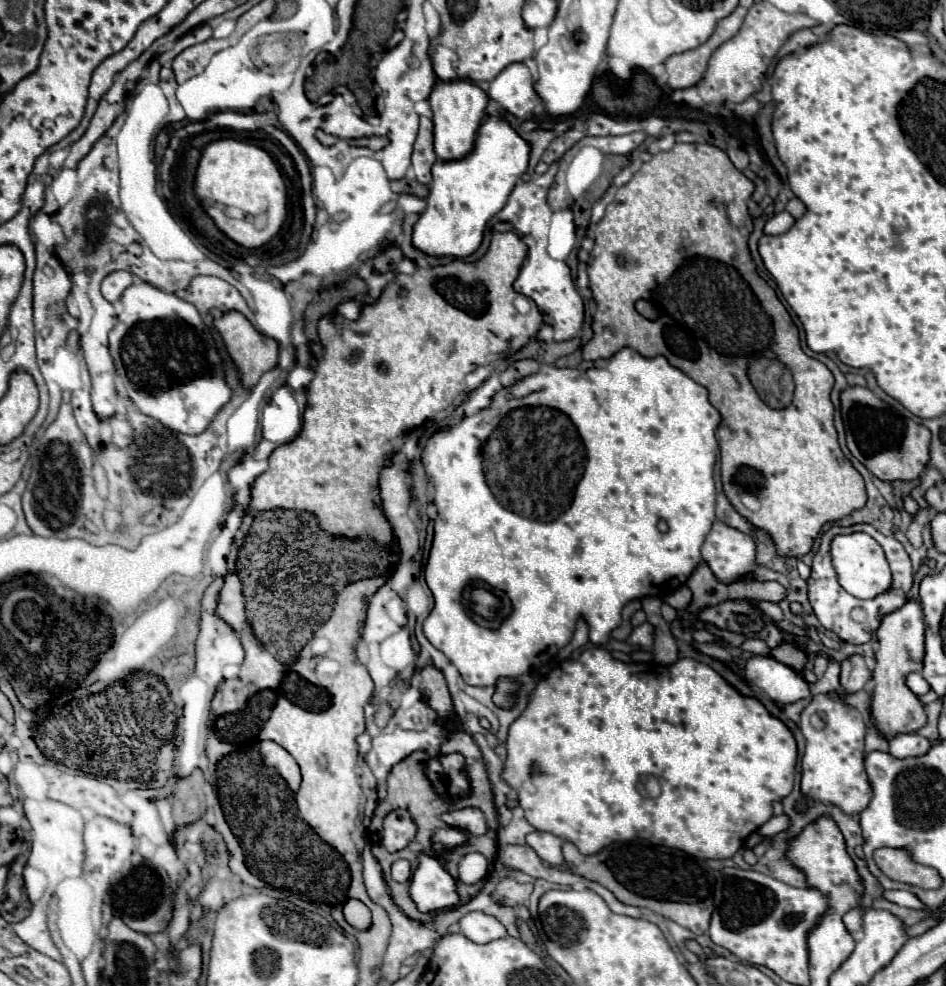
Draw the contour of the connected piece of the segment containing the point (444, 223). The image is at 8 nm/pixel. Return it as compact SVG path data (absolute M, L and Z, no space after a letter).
M489 116L477 134L471 154L455 162L435 162L431 168L431 188L427 208L413 226L411 244L427 256L467 258L483 238L489 218L493 218L507 202L515 182L525 174L529 162L529 144L499 116Z

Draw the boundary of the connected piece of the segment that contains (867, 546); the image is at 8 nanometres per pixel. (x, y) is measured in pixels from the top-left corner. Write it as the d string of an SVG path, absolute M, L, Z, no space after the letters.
M849 534L849 536L835 536L831 544L831 556L833 566L839 576L839 584L853 596L859 599L871 599L891 588L891 570L889 562L885 558L883 548L877 540L873 540L869 534Z

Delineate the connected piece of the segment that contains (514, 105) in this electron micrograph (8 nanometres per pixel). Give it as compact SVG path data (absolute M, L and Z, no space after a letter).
M525 64L507 66L495 80L489 82L487 96L493 104L497 104L497 112L513 114L519 120L525 120L535 106L539 106L539 98L533 90L533 78Z

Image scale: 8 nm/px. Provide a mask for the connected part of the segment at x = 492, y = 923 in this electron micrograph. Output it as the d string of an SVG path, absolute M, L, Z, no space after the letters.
M483 912L465 914L459 920L459 926L461 926L461 934L475 944L487 944L491 940L507 936L503 924L499 924L493 916L487 916Z

